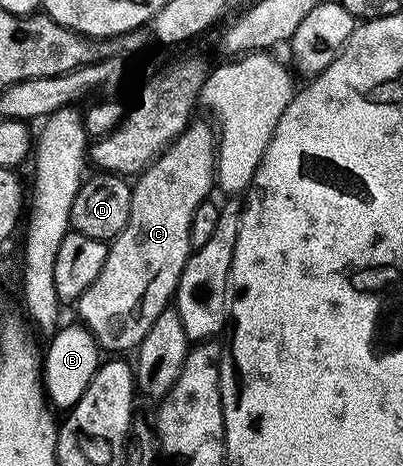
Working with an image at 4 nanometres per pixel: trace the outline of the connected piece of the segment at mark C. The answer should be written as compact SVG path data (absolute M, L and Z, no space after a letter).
M195 120L148 168L137 174L132 185L132 215L128 219L128 227L124 227L124 231L120 231L120 235L109 242L104 267L100 267L96 283L92 283L92 287L88 287L88 291L84 291L84 295L80 295L76 302L77 320L90 330L103 350L111 349L114 352L111 354L114 355L125 354L122 353L125 349L137 350L144 335L148 335L148 327L152 327L152 323L156 323L156 318L160 316L160 311L167 309L173 302L184 263L192 252L192 215L196 215L196 207L211 196L210 188L215 188L217 168L218 139L215 126L213 129L212 126Z

